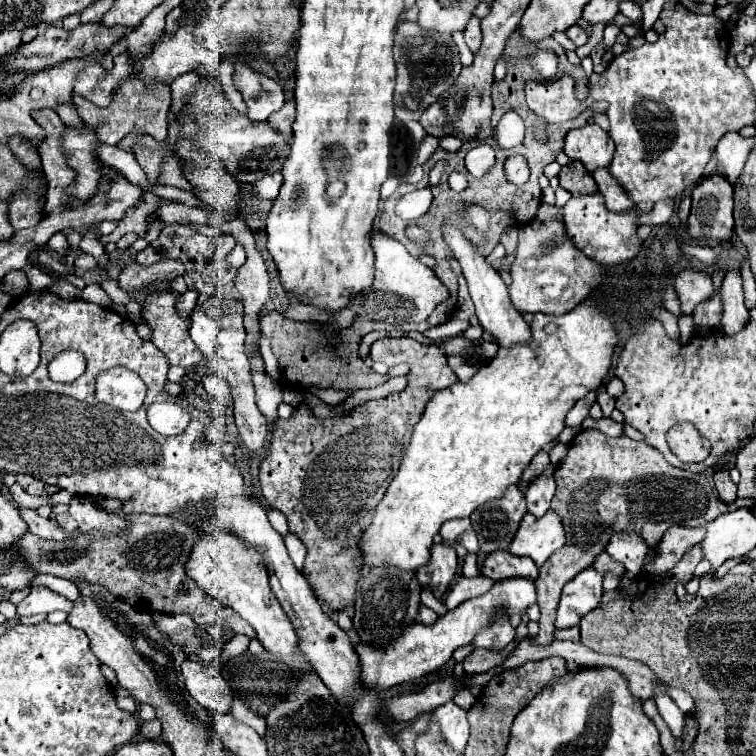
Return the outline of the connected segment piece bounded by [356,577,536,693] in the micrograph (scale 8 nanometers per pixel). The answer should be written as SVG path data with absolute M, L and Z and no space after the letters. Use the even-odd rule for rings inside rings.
M518 577L518 579L498 581L494 583L494 587L488 593L480 597L472 597L464 601L462 605L458 605L456 609L448 611L446 615L438 617L432 627L420 625L420 623L408 625L398 639L388 643L386 649L376 649L370 645L356 645L356 653L360 659L360 671L362 671L360 679L368 689L374 689L380 693L394 685L402 685L422 675L428 675L434 669L442 667L458 647L472 643L474 635L490 623L496 611L506 609L508 615L526 613L526 607L532 603L536 603L536 589L534 589L532 579Z

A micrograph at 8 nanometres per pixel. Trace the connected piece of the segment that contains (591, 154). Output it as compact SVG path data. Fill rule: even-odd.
M586 123L580 129L572 129L566 135L564 153L572 161L584 163L586 171L592 173L598 167L608 167L614 157L614 141L596 123Z

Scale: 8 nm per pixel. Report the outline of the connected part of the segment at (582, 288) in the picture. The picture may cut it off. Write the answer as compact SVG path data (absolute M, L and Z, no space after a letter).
M558 217L546 219L540 229L524 227L520 229L516 259L510 265L512 285L510 299L520 313L546 313L564 315L582 303L606 275L606 269L588 259L564 233L564 221Z

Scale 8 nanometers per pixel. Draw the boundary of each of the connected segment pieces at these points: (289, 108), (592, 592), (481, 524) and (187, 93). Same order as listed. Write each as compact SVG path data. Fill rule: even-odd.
M290 99L290 101L286 101L286 105L280 111L270 115L268 123L274 125L276 129L280 129L282 135L286 137L286 141L290 141L292 139L292 121L294 121L294 117L296 117L296 103L294 103L294 99Z
M592 567L578 573L572 581L564 585L556 613L556 629L578 625L586 613L600 605L602 593L602 573Z
M516 485L508 487L504 497L488 501L482 507L478 507L470 515L470 519L480 543L480 551L488 555L496 549L508 549L524 513L526 499Z
M192 71L181 75L170 84L172 103L170 114L173 115L180 110L180 107L188 102L193 96L195 85L201 80L200 76Z

